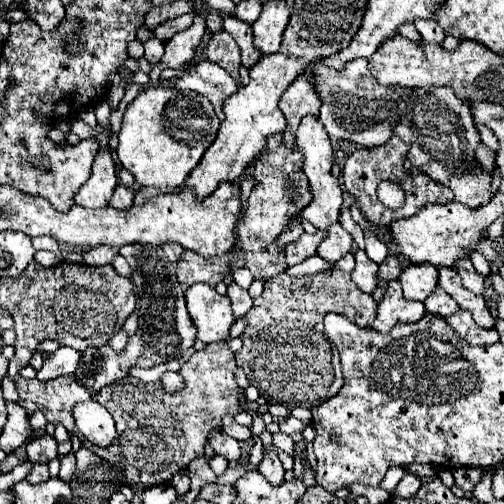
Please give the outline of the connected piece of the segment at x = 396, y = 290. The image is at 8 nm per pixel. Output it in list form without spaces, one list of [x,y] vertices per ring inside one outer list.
[[[390,280],[384,300],[378,304],[378,316],[370,328],[378,332],[388,332],[396,322],[416,322],[426,314],[424,304],[408,300],[402,294],[400,280]]]

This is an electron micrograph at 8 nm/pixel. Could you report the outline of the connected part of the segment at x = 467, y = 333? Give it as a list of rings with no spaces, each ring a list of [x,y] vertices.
[[[460,310],[456,312],[456,316],[448,316],[446,318],[448,324],[468,342],[468,344],[478,344],[478,346],[484,346],[484,344],[494,344],[500,340],[500,334],[496,332],[496,328],[480,328],[474,320],[472,320],[472,314],[466,312],[466,310]]]

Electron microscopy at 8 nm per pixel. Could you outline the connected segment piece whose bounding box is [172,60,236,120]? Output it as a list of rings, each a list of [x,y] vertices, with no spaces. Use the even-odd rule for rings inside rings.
[[[192,60],[184,66],[182,74],[172,78],[172,86],[178,90],[190,88],[202,96],[206,96],[218,118],[224,120],[224,112],[222,112],[222,104],[224,100],[236,92],[236,84],[232,78],[228,78],[228,72],[224,72],[224,68],[220,68],[218,64],[212,64],[210,60]]]

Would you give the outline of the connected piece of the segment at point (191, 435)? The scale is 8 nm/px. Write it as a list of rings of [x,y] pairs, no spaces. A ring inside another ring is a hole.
[[[216,342],[184,362],[180,374],[184,376],[186,386],[178,394],[168,394],[160,382],[144,384],[132,376],[124,376],[122,380],[104,386],[94,398],[104,404],[116,420],[118,436],[106,448],[99,448],[80,437],[82,446],[122,468],[128,484],[134,486],[136,492],[170,482],[174,472],[184,470],[194,458],[204,456],[208,432],[218,428],[224,416],[236,416],[244,411],[253,418],[258,415],[246,408],[244,388],[236,384],[234,370],[236,360],[228,342]]]

